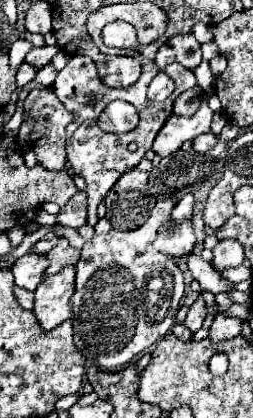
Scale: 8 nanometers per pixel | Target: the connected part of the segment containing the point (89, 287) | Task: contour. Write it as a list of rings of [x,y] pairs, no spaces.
[[[172,198],[158,200],[152,210],[152,216],[144,226],[130,232],[110,230],[108,234],[96,234],[94,240],[86,242],[82,248],[82,258],[76,264],[76,292],[70,298],[74,310],[72,316],[74,344],[84,354],[84,358],[88,358],[94,366],[102,370],[114,372],[126,368],[128,364],[134,362],[138,354],[146,352],[150,346],[160,342],[176,324],[174,318],[184,296],[184,278],[178,264],[156,252],[152,246],[156,238],[154,230],[162,226],[162,222],[170,216],[172,208],[174,208]]]

